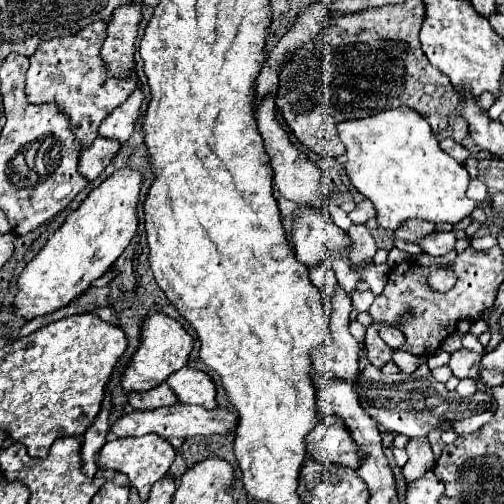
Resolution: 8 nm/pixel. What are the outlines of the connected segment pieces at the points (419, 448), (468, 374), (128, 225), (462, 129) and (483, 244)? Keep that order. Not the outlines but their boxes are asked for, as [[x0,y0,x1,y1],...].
[[403,437,435,481],[449,349,481,379],[13,169,141,321],[453,115,467,141],[471,235,498,250]]

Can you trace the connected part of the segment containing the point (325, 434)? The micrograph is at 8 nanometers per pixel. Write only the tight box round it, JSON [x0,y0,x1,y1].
[305,419,357,469]

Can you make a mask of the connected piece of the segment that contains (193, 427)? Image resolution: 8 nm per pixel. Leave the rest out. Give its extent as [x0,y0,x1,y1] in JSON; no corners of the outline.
[111,403,237,439]

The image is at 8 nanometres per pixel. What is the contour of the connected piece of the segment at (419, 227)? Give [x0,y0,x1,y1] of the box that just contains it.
[395,219,435,243]

